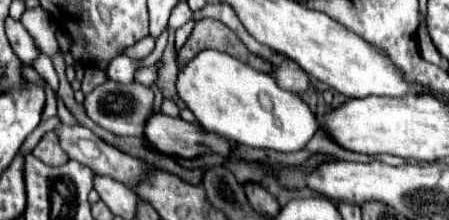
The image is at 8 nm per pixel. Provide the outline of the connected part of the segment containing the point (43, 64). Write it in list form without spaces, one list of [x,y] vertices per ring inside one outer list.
[[[40,55],[40,59],[36,61],[34,67],[36,67],[36,71],[46,79],[46,83],[52,87],[52,91],[56,93],[56,91],[58,91],[58,77],[56,77],[56,71],[54,71],[54,67],[52,67],[50,57]]]

